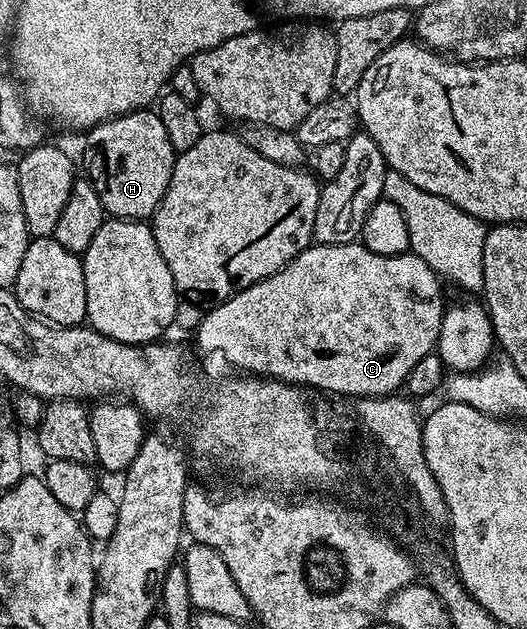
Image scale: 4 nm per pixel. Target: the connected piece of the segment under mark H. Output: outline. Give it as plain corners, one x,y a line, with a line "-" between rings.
157,111
126,112
115,120
102,121
85,136
85,175
94,183
107,213
120,220
145,221
153,217
168,190
176,155

